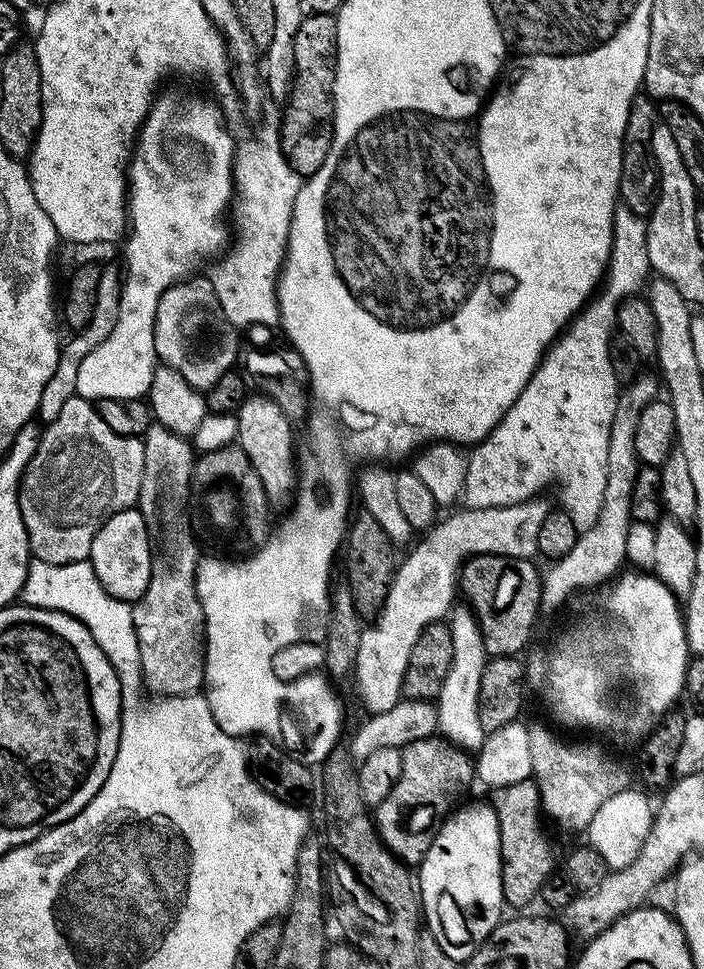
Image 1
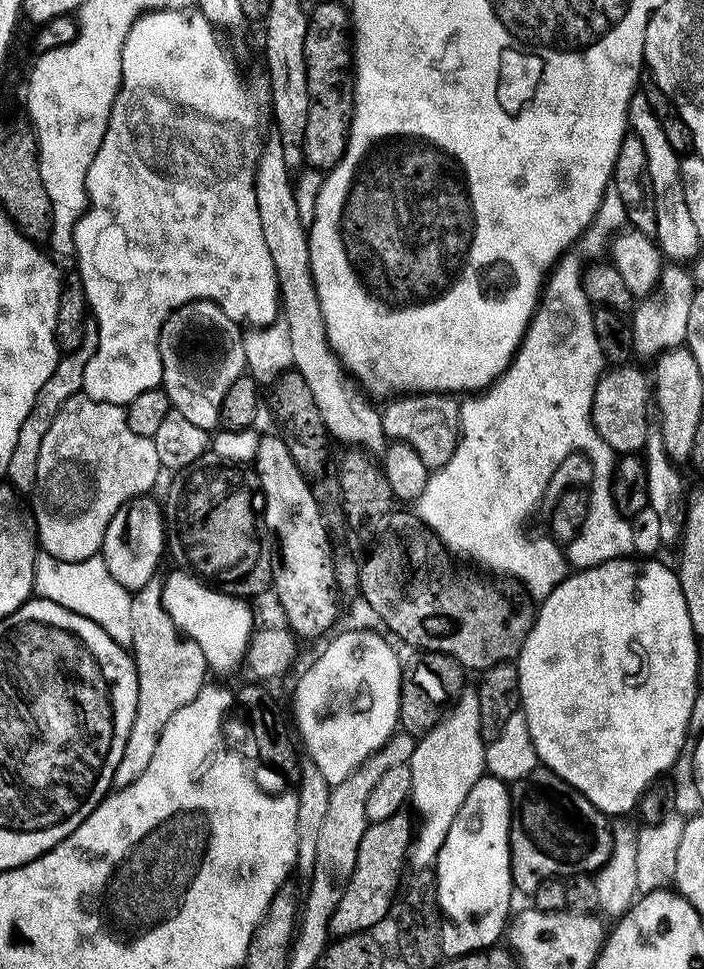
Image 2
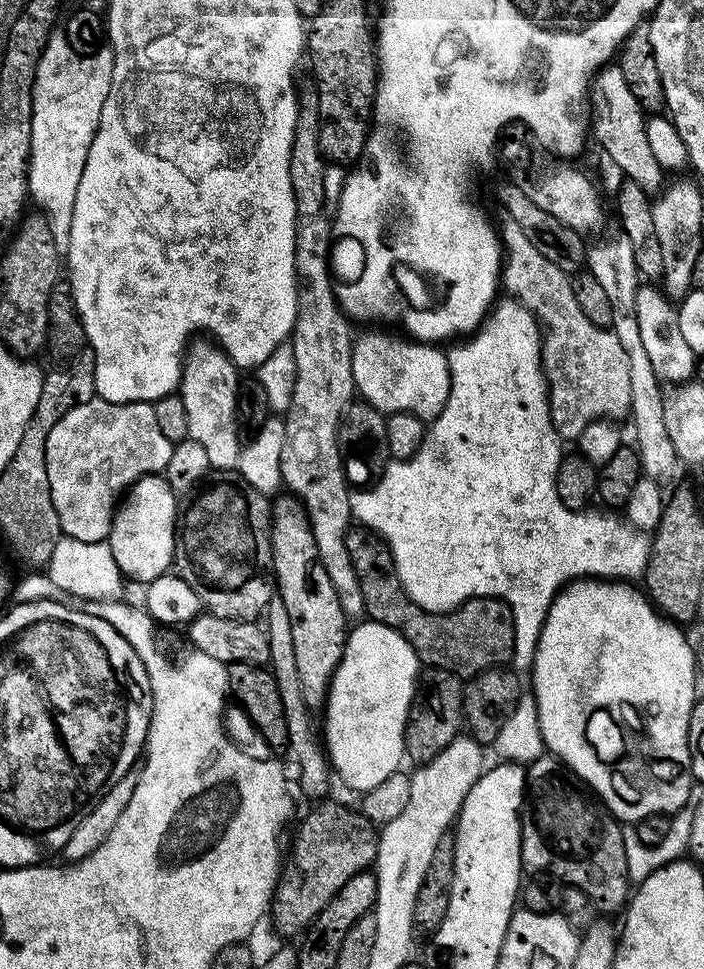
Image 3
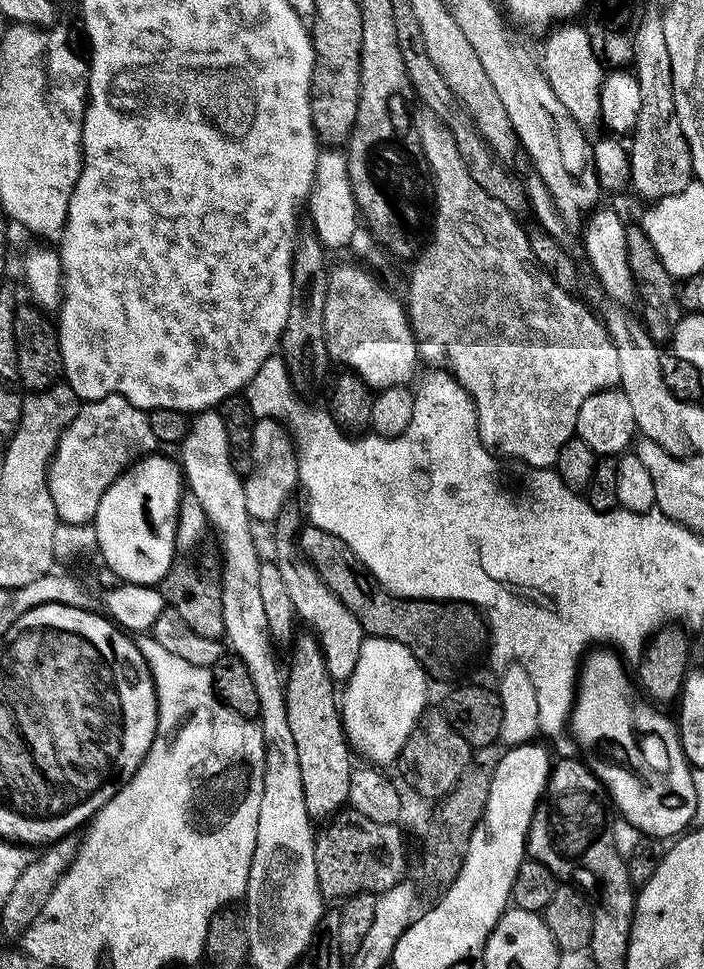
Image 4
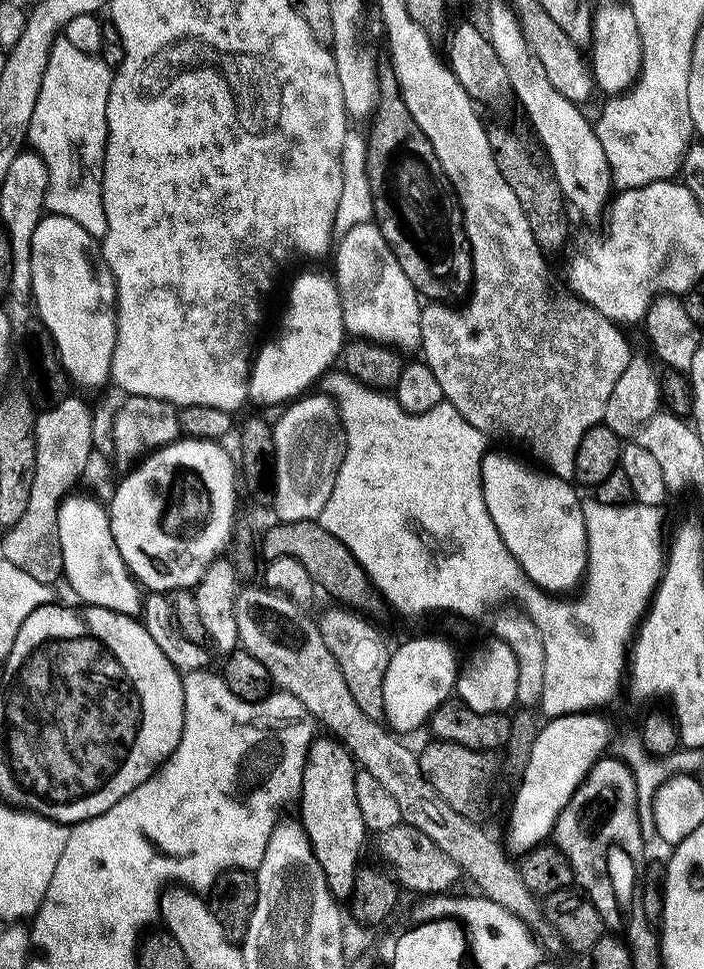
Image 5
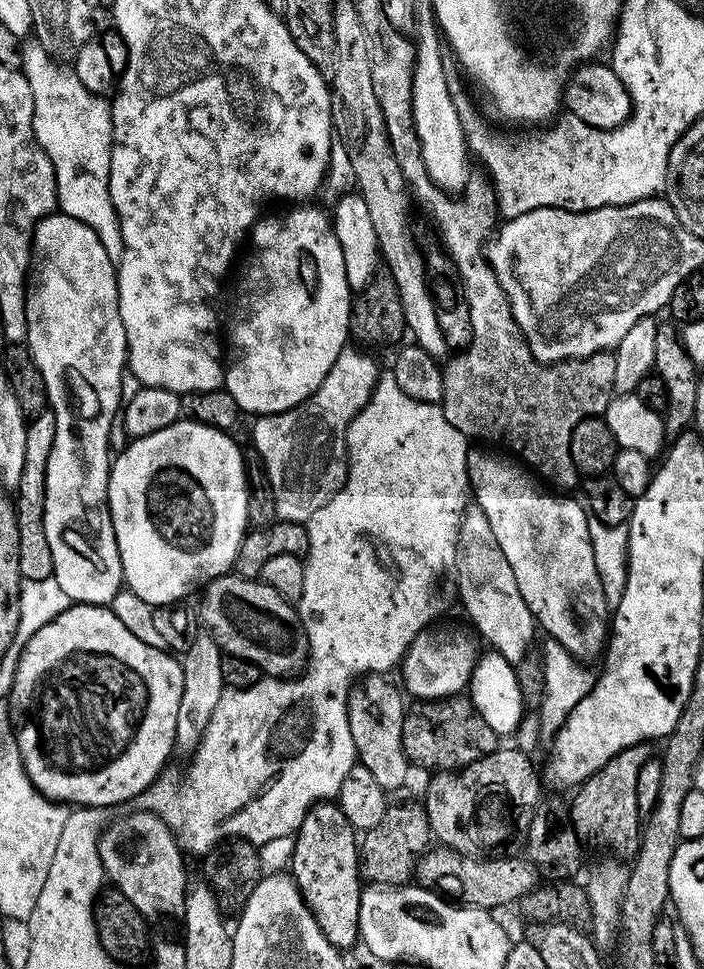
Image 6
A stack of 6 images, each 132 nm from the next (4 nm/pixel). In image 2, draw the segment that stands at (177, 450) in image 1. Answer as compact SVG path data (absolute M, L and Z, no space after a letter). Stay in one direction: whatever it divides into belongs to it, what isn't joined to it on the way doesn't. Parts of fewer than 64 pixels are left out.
M153 578L146 582L146 586L135 589L132 597L130 622L134 626L134 634L130 651L138 670L138 710L130 726L130 738L126 738L126 750L122 750L118 770L114 770L112 782L116 788L124 788L134 782L134 778L150 766L150 758L154 758L154 750L158 747L158 738L162 738L162 730L166 730L166 722L170 722L182 706L203 690L210 676L202 646L185 636L170 614L166 614L162 602L163 589L163 579Z

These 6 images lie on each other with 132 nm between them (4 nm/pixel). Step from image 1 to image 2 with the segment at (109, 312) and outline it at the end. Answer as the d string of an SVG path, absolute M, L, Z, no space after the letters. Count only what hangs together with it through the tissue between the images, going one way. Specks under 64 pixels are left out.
M89 322L84 331L82 346L78 350L66 352L61 355L60 360L54 366L54 374L46 378L46 383L42 390L38 390L38 398L34 398L34 406L30 406L30 414L26 414L26 422L18 429L18 442L10 453L10 466L6 477L7 483L20 494L31 493L36 487L36 475L38 474L38 450L42 450L42 438L46 438L46 430L50 430L50 422L62 410L62 406L71 396L81 395L84 387L84 375L86 366L90 358L98 350L98 326L94 322Z

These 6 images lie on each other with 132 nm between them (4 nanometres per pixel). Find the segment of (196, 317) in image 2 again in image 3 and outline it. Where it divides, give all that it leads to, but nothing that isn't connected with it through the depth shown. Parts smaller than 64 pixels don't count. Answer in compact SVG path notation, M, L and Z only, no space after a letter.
M205 341L202 344L194 342L188 346L181 368L178 394L187 412L188 437L202 446L213 469L235 469L239 465L242 447L235 415L240 378L229 357L211 341Z

